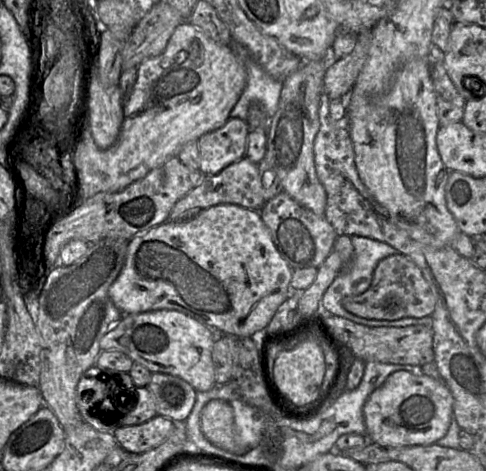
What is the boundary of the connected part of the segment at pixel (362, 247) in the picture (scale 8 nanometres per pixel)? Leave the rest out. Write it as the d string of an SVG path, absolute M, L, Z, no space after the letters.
M352 235L350 236L351 242L354 247L354 256L348 266L342 267L340 273L336 276L332 284L323 294L321 299L321 311L326 313L331 313L335 316L339 316L354 323L361 324L364 326L377 328L377 327L406 327L412 325L425 325L431 326L432 328L432 315L422 318L402 318L399 320L369 320L356 316L348 312L342 305L342 301L345 297L348 296L358 296L364 293L371 285L373 272L376 268L378 262L390 255L397 254L398 251L390 246L389 244L363 236Z

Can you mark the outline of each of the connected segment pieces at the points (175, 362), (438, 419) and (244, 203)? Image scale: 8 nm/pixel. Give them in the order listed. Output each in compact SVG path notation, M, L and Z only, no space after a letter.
M159 309L142 313L123 314L120 321L101 338L99 346L104 350L118 350L152 373L160 372L177 376L188 382L197 392L210 390L215 384L215 368L212 348L215 332L205 324L177 310Z
M396 371L371 393L363 406L366 436L370 442L385 447L435 444L448 432L453 403L449 388L440 378Z
M243 157L225 167L218 174L205 176L197 187L176 202L170 212L168 221L184 221L201 210L219 204L234 204L246 209L260 211L265 203L258 165L247 157Z

